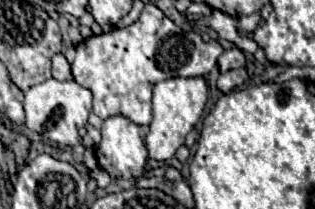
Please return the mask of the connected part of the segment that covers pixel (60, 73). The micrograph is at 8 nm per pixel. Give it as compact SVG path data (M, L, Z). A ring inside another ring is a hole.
M56 54L56 56L54 56L52 72L54 72L54 78L56 78L56 80L70 80L70 78L72 78L70 64L68 64L68 60L64 58L64 54Z

